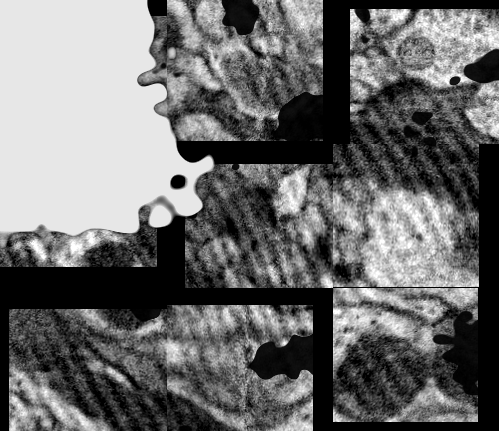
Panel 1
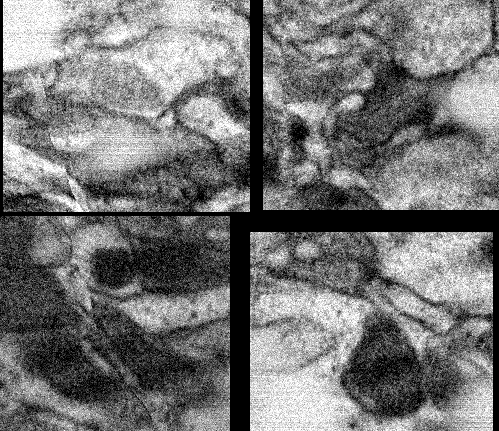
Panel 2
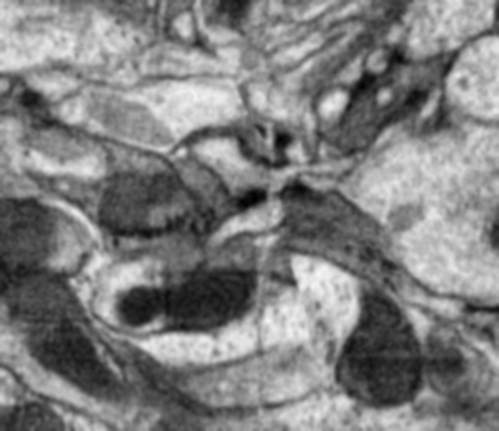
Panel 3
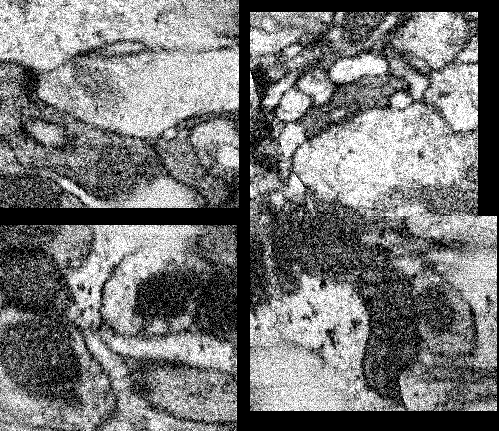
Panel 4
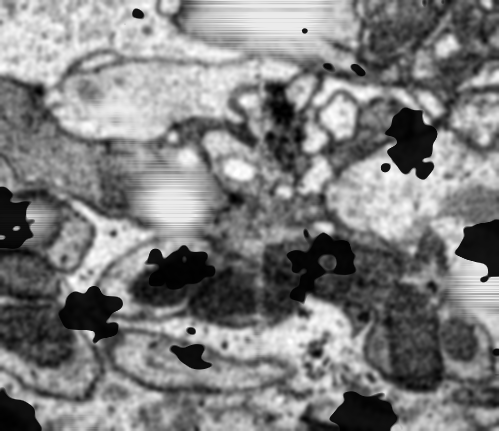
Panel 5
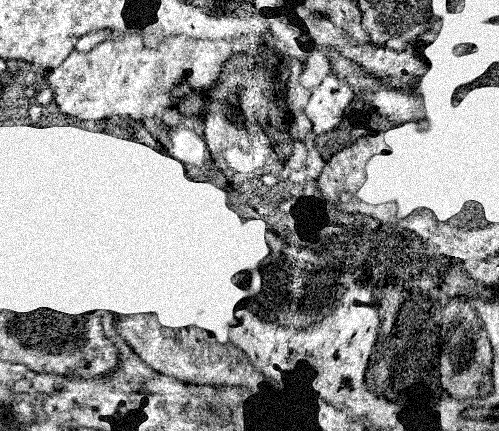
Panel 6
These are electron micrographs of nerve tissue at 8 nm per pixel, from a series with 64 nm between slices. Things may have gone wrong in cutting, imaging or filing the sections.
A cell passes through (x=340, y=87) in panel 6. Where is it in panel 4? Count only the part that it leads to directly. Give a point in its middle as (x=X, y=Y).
(x=317, y=84)

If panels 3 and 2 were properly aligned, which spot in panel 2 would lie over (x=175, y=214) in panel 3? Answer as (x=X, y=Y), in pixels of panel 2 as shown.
(x=164, y=179)

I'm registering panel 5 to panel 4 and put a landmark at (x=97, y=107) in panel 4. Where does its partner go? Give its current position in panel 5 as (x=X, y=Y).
(x=96, y=120)

